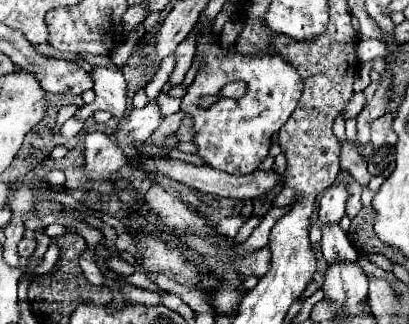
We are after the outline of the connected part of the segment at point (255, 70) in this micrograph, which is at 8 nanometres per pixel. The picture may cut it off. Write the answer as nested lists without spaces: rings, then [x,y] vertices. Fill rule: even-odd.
[[[202,20],[194,24],[198,32],[196,54],[202,58],[202,62],[194,82],[188,86],[182,98],[180,110],[194,118],[192,144],[198,148],[196,154],[216,170],[244,176],[258,170],[260,162],[268,156],[272,136],[284,126],[302,96],[304,80],[298,70],[280,54],[258,52],[246,56],[236,50],[224,50],[220,46],[218,34],[214,34],[212,30],[212,24],[214,20]],[[236,80],[242,80],[246,84],[246,94],[242,98],[220,96],[222,86]],[[204,94],[218,96],[218,100],[208,110],[202,110],[198,106],[198,98]]]

